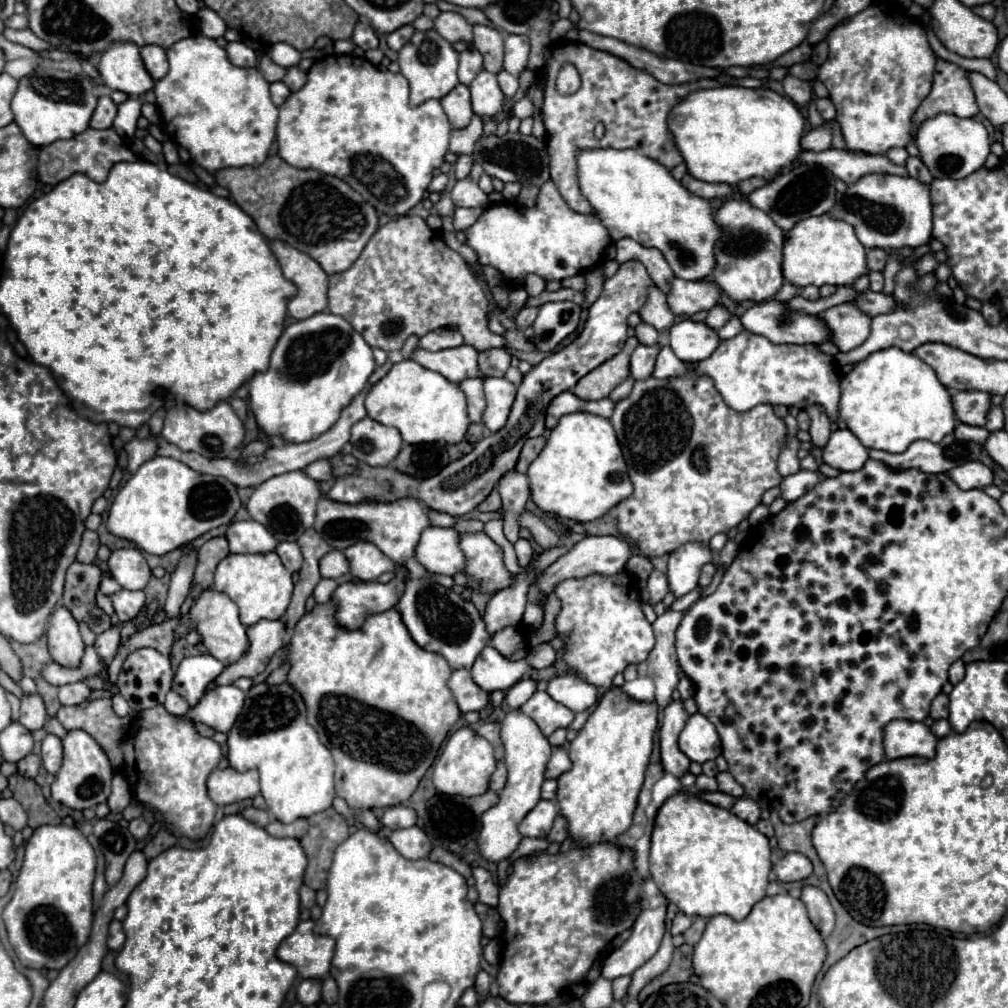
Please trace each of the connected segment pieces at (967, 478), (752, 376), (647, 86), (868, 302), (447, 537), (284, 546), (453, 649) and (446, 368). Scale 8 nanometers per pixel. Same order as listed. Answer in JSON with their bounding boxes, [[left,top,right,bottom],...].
[[948,462,992,490],[656,332,840,422],[540,42,726,214],[854,290,896,316],[416,528,466,576],[276,542,302,572],[394,578,492,670],[412,344,484,384]]

